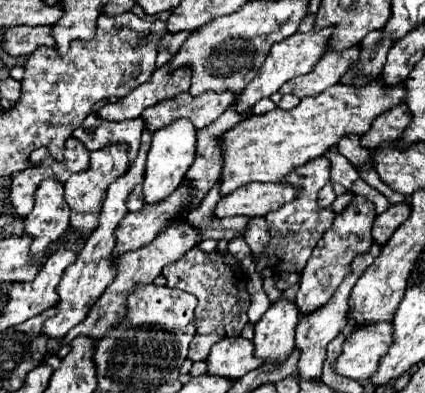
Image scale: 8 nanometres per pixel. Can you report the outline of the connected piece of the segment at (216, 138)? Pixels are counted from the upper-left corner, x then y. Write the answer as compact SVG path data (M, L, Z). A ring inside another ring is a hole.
M233 103L209 127L197 131L197 159L185 177L195 187L193 207L197 207L201 203L201 199L215 185L215 181L219 179L219 173L223 169L223 137L221 135L251 115L249 111L239 113L235 109L235 105L237 103Z

